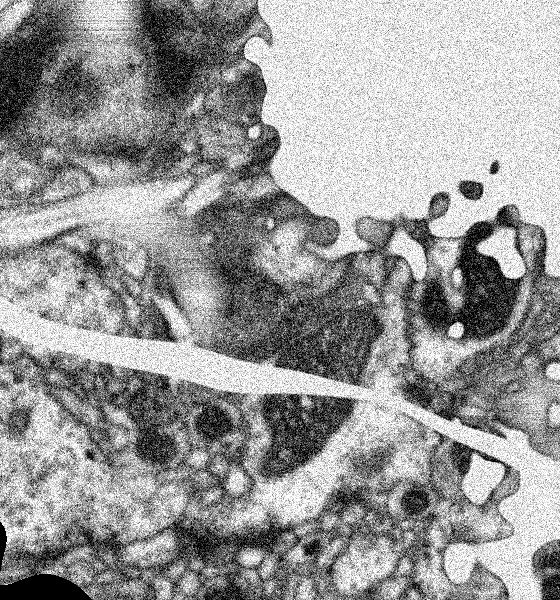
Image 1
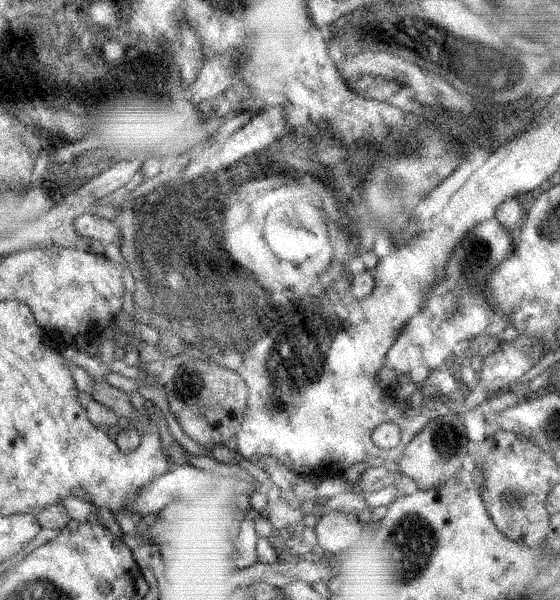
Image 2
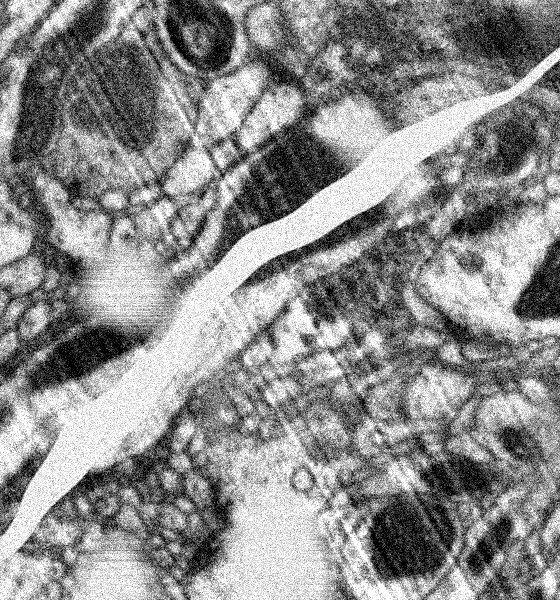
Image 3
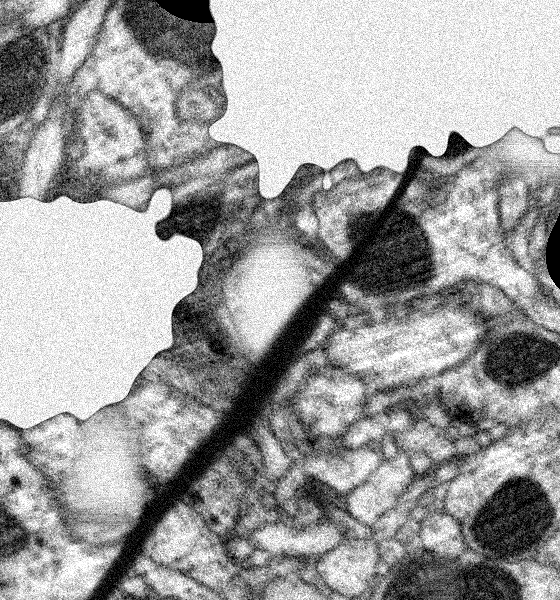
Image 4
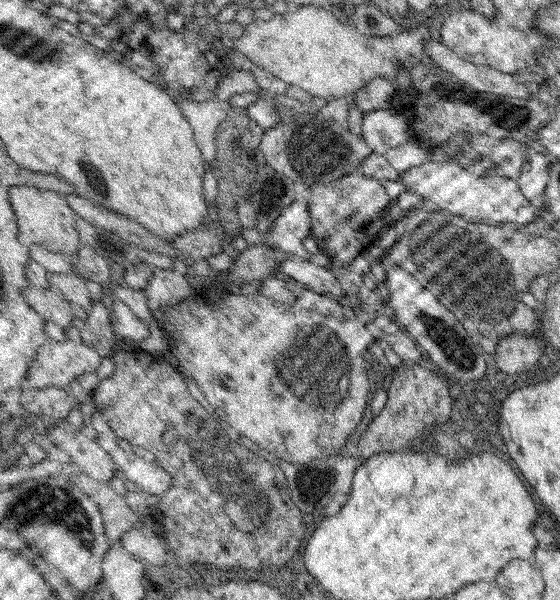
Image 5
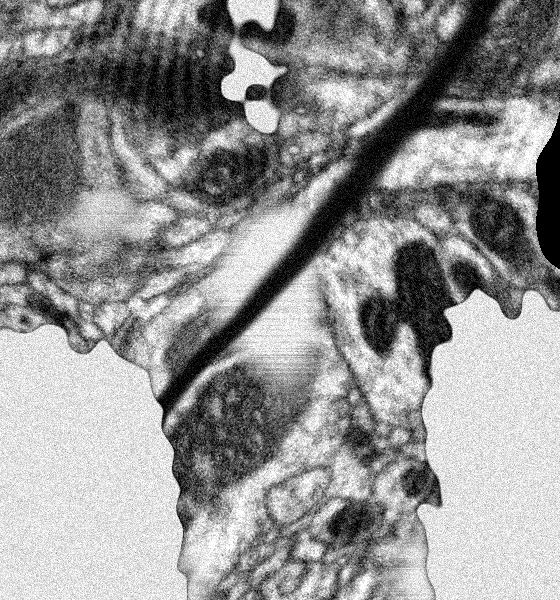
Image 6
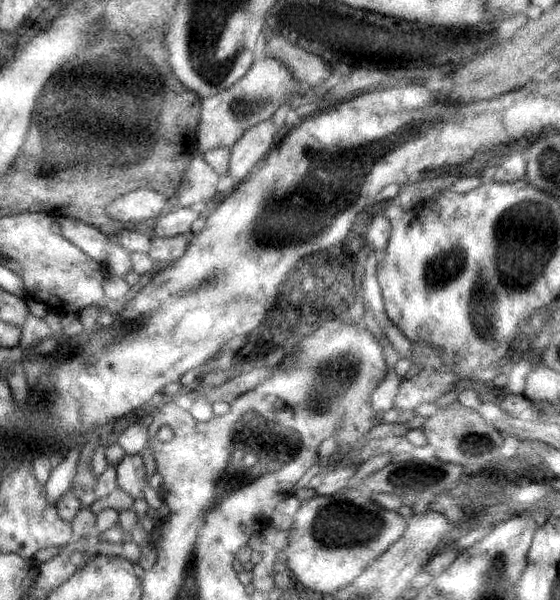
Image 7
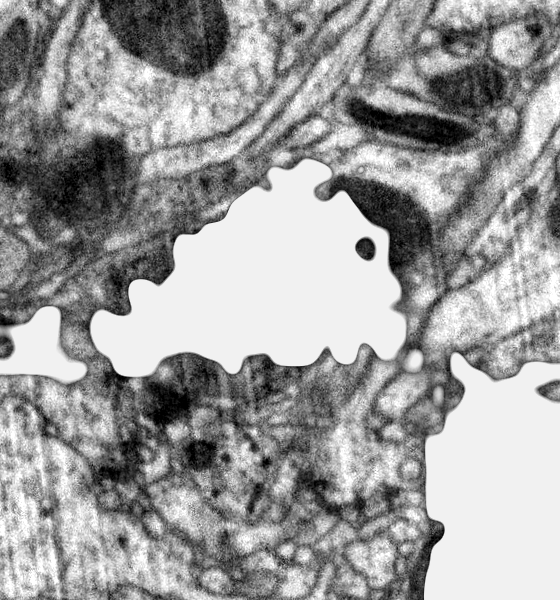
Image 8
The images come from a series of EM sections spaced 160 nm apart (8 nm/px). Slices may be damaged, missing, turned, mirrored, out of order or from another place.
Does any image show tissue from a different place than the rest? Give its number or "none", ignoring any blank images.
5

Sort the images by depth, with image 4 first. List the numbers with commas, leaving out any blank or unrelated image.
4, 8, 2, 1, 6, 7, 3

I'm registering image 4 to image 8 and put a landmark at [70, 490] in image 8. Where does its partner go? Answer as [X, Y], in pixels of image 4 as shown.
[67, 505]

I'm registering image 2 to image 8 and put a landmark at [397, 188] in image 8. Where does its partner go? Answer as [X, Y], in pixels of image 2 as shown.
[421, 161]

